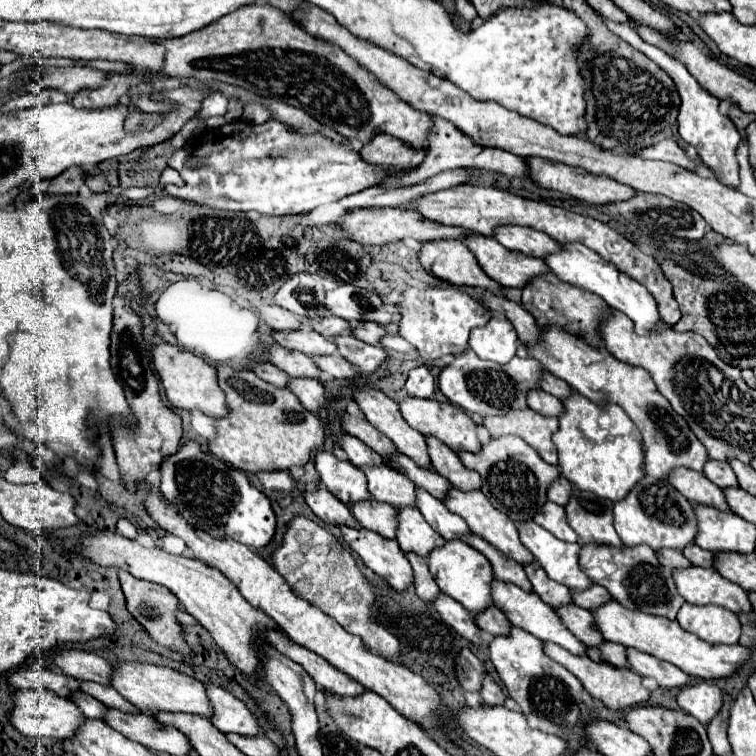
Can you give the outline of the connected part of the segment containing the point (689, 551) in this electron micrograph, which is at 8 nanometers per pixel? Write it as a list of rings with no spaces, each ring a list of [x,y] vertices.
[[[687,545],[687,549],[681,551],[693,565],[699,567],[713,567],[713,553],[707,553],[705,549],[697,547],[697,545]]]

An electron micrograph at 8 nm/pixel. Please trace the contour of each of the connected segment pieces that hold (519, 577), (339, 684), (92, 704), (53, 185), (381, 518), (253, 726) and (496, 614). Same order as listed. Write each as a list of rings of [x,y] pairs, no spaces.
[[[471,533],[471,537],[463,537],[463,541],[469,543],[471,547],[475,547],[477,551],[481,551],[489,559],[489,563],[493,567],[493,575],[497,579],[515,583],[515,585],[519,585],[525,591],[531,589],[531,583],[527,581],[527,575],[525,575],[523,567],[517,561],[511,561],[509,557],[503,557],[503,553],[499,553],[491,543],[483,541],[483,537],[479,537],[475,533]]]
[[[269,631],[267,633],[269,637],[269,643],[279,651],[283,653],[285,657],[289,657],[291,661],[299,663],[309,675],[311,679],[319,685],[319,687],[325,687],[329,691],[335,691],[339,695],[357,695],[363,691],[363,687],[353,681],[351,677],[347,677],[345,673],[337,671],[335,667],[331,667],[323,657],[315,655],[313,651],[305,649],[305,647],[299,647],[295,641],[291,641],[287,635],[283,633],[277,633],[277,631]]]
[[[75,691],[69,695],[69,701],[75,701],[75,705],[79,705],[79,709],[83,709],[83,715],[85,717],[91,717],[91,719],[103,719],[103,711],[105,711],[105,705],[97,699],[93,699],[91,695],[87,693],[81,693],[81,691]]]
[[[71,167],[65,173],[57,175],[55,179],[37,183],[31,189],[31,197],[45,197],[45,195],[55,195],[55,193],[77,193],[83,181],[85,181],[85,175],[79,173],[79,167]]]
[[[367,499],[351,503],[349,509],[361,527],[367,527],[369,531],[375,531],[387,539],[395,539],[395,529],[397,529],[395,507],[375,499]]]
[[[205,685],[207,699],[211,701],[213,715],[211,723],[223,733],[239,733],[239,735],[259,735],[259,723],[255,715],[227,689],[217,685]]]
[[[495,605],[487,609],[487,613],[475,613],[475,623],[479,629],[491,633],[491,635],[507,635],[509,633],[509,619],[503,617],[503,611],[499,611]]]

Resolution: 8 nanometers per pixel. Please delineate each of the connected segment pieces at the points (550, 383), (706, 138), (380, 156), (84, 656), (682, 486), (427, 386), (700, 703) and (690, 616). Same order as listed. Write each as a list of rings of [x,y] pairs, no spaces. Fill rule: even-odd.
[[[543,371],[543,381],[541,381],[539,387],[541,387],[543,391],[555,395],[557,399],[565,399],[565,397],[571,395],[571,387],[569,387],[565,381],[561,381],[559,377],[551,375],[549,371]]]
[[[605,19],[605,23],[609,25],[609,29],[623,37],[623,41],[627,41],[633,49],[645,53],[651,61],[655,61],[661,69],[665,69],[665,73],[675,81],[679,95],[681,95],[681,109],[679,109],[679,135],[683,137],[683,141],[687,141],[689,145],[693,145],[697,149],[699,159],[713,171],[713,175],[719,179],[719,183],[723,183],[725,187],[737,189],[739,187],[739,163],[737,163],[737,145],[741,141],[741,135],[737,133],[735,125],[731,123],[729,117],[719,113],[719,99],[711,97],[703,87],[699,87],[699,83],[691,77],[691,73],[687,71],[687,67],[683,67],[679,61],[675,61],[673,57],[669,57],[665,51],[661,51],[655,45],[647,45],[645,41],[641,41],[641,37],[625,23],[613,23],[609,19]]]
[[[377,135],[367,145],[361,147],[361,157],[365,161],[377,163],[377,165],[401,165],[401,167],[417,167],[423,163],[427,149],[417,149],[407,143],[403,143],[397,137],[391,135]]]
[[[63,649],[55,655],[53,661],[69,677],[75,677],[79,681],[95,681],[95,683],[109,685],[113,667],[103,657],[79,649]]]
[[[675,469],[667,475],[667,481],[689,501],[711,505],[715,509],[729,511],[727,501],[723,497],[723,491],[711,483],[703,473],[695,473],[691,469]]]
[[[421,365],[421,367],[415,367],[415,369],[409,371],[409,379],[407,379],[405,389],[413,397],[427,397],[427,399],[431,399],[433,391],[435,391],[435,379],[431,377],[429,369],[425,365]]]
[[[699,681],[693,685],[685,685],[677,693],[677,703],[683,711],[697,717],[703,725],[707,725],[721,709],[721,689],[713,681]]]
[[[685,603],[677,613],[679,625],[695,633],[707,643],[725,643],[733,645],[741,637],[741,623],[739,619],[719,605],[691,605]]]

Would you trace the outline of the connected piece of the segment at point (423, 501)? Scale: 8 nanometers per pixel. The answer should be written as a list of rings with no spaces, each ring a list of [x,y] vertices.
[[[417,489],[417,509],[423,513],[427,523],[437,529],[447,541],[459,539],[461,535],[469,533],[467,523],[459,515],[451,513],[445,505],[441,505],[439,499],[435,499],[423,489]]]

